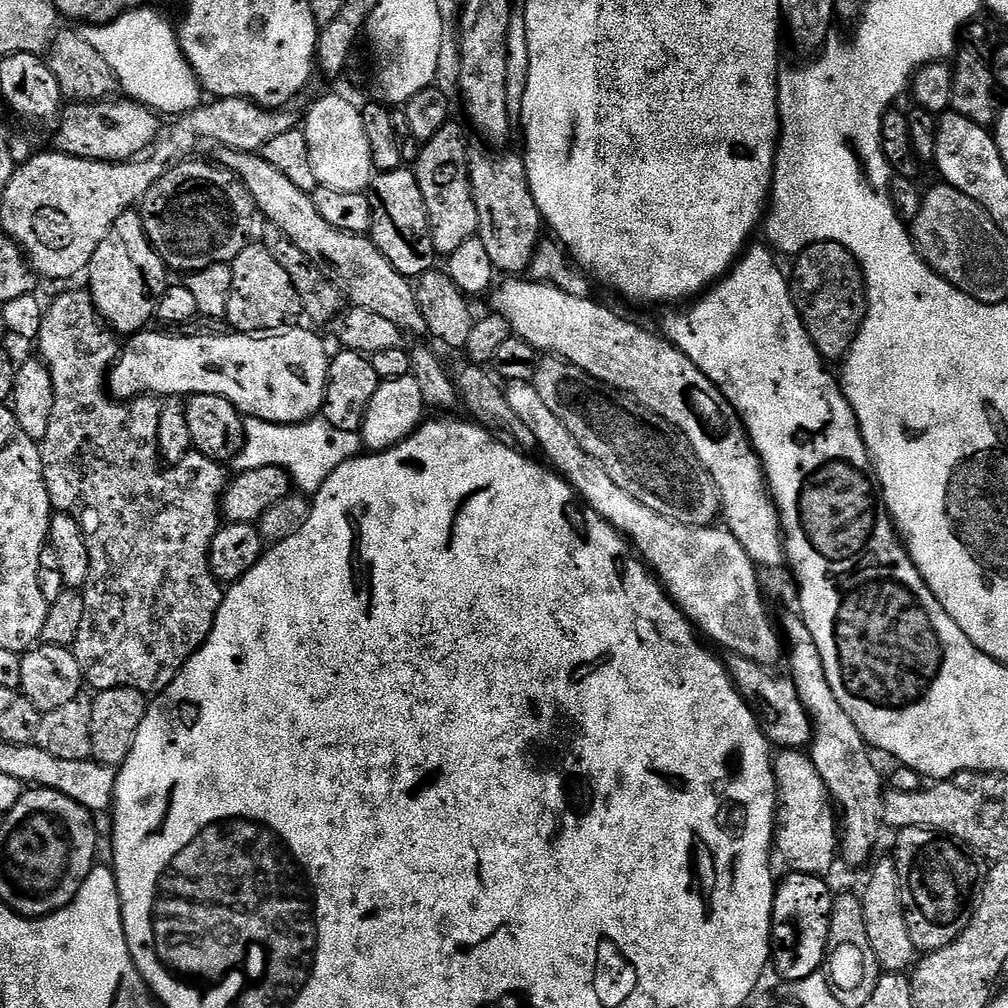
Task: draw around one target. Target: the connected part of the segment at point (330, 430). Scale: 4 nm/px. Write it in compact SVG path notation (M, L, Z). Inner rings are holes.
M248 418L244 422L244 445L236 455L234 467L237 473L262 470L262 466L285 468L301 493L315 494L342 462L353 460L361 452L360 432L338 430L338 426L330 426L323 418L305 420L302 424L275 424Z

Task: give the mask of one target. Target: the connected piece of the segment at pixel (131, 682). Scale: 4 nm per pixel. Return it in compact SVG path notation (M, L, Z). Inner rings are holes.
M87 290L81 292L64 292L51 305L45 307L38 345L40 344L39 359L50 372L50 378L54 382L54 414L50 418L50 430L46 430L46 438L40 444L40 456L44 460L44 481L50 494L50 502L56 512L70 514L82 526L86 546L90 554L90 574L88 583L83 589L84 604L88 608L86 626L78 634L74 645L74 651L78 658L78 666L84 675L84 684L92 687L96 692L105 692L111 688L133 688L145 694L159 694L174 682L174 678L184 668L184 663L193 656L206 642L206 638L212 633L212 627L216 621L225 589L222 587L216 575L212 573L212 567L208 561L208 547L212 545L212 539L222 527L222 497L224 489L229 483L229 473L224 473L219 463L201 452L191 451L184 460L171 466L163 466L158 455L156 435L158 434L158 418L160 417L159 399L151 396L141 396L135 400L121 402L113 398L107 387L109 371L116 363L118 344L116 348L117 333L105 324L104 319L98 314L98 310L92 301L92 294Z

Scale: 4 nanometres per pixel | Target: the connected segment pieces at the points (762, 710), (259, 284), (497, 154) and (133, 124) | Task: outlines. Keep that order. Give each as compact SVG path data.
M725 651L722 659L728 677L740 691L740 697L750 706L762 734L769 744L777 749L795 748L804 750L812 743L812 719L802 706L802 698L798 698L798 690L794 686L791 675L779 676L776 670L758 664L737 652Z
M249 242L234 258L232 266L232 285L228 303L227 321L240 334L272 334L301 319L302 309L298 290L290 282L290 274L282 270L278 258L266 250L263 242Z
M508 150L488 151L492 152L473 151L468 162L472 197L480 219L478 235L482 246L486 246L486 251L490 253L490 262L496 268L497 273L524 274L531 269L532 259L536 256L536 249L542 243L542 237L540 237L540 228L542 229L540 211L534 202L534 194L530 190L523 155L516 153L515 156L512 152L504 152Z
M127 98L116 99L93 100L90 104L69 103L58 117L60 129L56 132L55 147L59 151L66 153L67 156L77 156L87 160L110 160L113 162L130 160L147 152L155 142L156 135L160 133L162 127L161 117L144 104L138 104L136 101Z

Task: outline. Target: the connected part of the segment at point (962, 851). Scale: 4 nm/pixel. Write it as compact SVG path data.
M901 828L895 836L894 859L898 866L906 922L910 926L910 942L914 942L917 953L920 954L942 950L942 946L950 946L950 942L958 939L962 930L966 930L966 926L972 921L973 911L980 897L984 895L985 865L979 864L981 861L977 853L973 852L967 844L933 832L931 828Z

